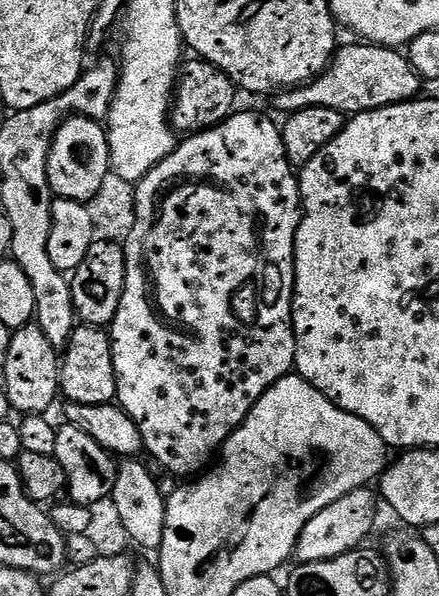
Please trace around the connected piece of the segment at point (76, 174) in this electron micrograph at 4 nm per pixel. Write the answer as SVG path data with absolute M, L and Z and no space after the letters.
M65 118L64 123L58 128L48 157L48 179L53 195L87 204L101 188L111 169L107 129L95 118Z

